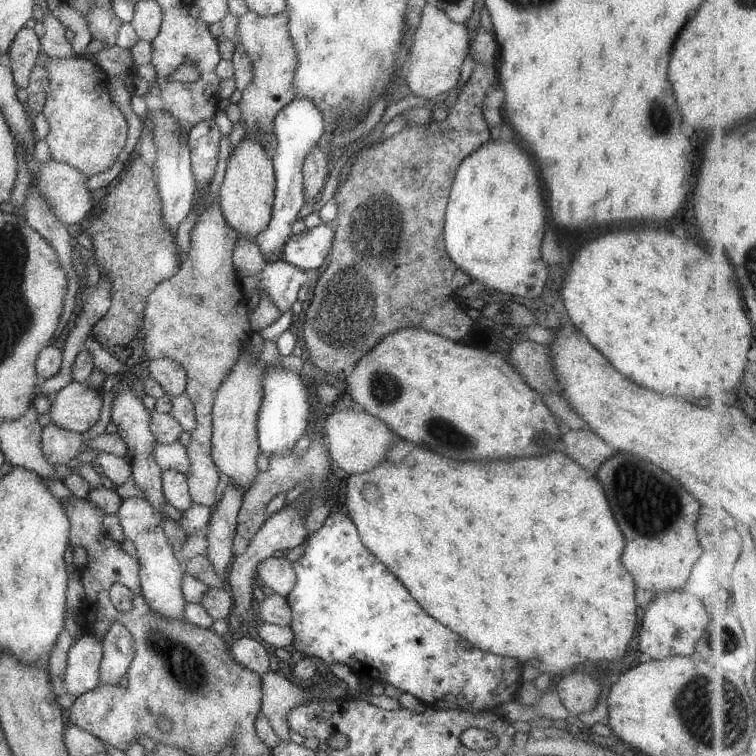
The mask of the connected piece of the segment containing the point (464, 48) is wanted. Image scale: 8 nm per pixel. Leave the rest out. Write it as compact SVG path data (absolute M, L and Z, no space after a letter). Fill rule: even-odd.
M428 1L420 13L419 23L413 32L413 42L409 46L404 66L404 84L413 95L429 99L441 92L453 94L459 79L461 64L469 52L467 29L463 24L453 23L446 13Z

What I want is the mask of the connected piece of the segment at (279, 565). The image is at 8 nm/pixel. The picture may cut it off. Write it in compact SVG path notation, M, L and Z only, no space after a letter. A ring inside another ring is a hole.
M267 557L257 565L255 579L276 595L286 597L295 586L295 572L286 558Z

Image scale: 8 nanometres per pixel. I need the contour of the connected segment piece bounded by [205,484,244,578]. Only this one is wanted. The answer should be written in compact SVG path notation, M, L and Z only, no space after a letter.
M227 484L223 496L215 507L211 508L211 516L206 530L206 557L211 563L215 574L222 578L222 574L229 564L231 554L231 540L236 534L237 513L242 503L244 490L235 484Z

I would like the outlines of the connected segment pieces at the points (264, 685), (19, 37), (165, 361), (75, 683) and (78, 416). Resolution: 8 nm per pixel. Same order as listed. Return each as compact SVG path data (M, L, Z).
M269 670L260 677L260 688L261 714L267 718L277 742L290 742L289 729L283 716L293 706L313 698L313 692L306 692L304 688L296 687L288 679Z
M22 27L15 34L4 57L15 87L25 89L28 86L31 70L40 53L40 39L32 29Z
M169 356L149 360L148 371L150 378L159 384L167 396L183 394L187 380L185 370L175 360L171 360Z
M86 634L71 644L66 652L66 666L61 672L62 687L67 694L79 696L99 684L99 661L102 640Z
M71 381L51 396L50 422L65 430L81 434L99 420L102 393Z

